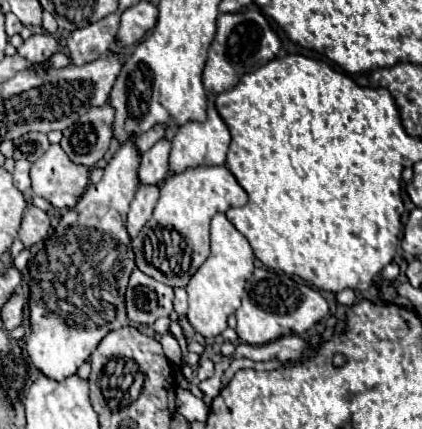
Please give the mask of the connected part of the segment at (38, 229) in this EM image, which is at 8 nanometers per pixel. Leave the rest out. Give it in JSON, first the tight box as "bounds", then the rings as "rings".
{"bounds":[18,205,50,247],"rings":[[[30,205],[24,211],[24,219],[22,219],[22,225],[18,231],[18,239],[24,243],[24,247],[32,247],[32,245],[46,239],[48,229],[50,229],[50,217],[46,215],[46,211]]]}

